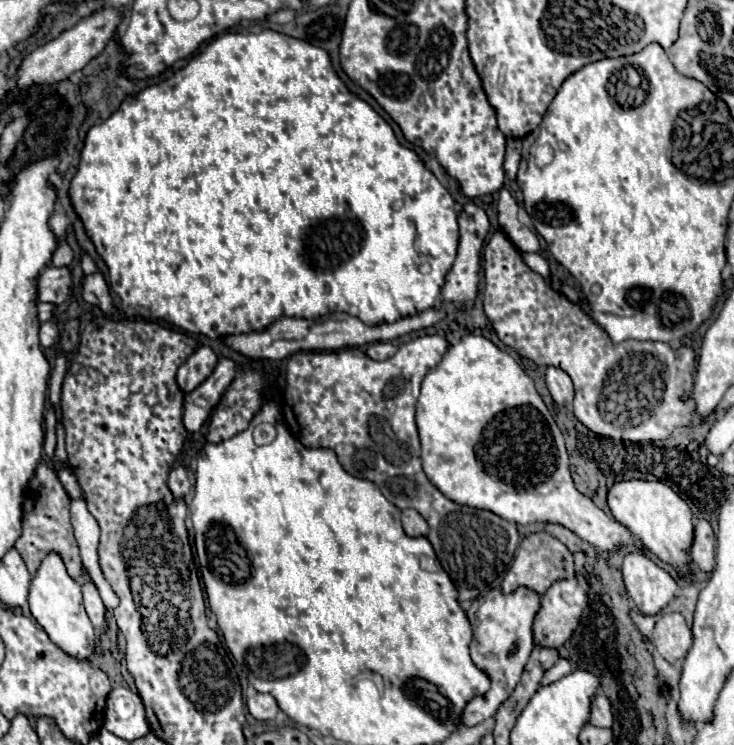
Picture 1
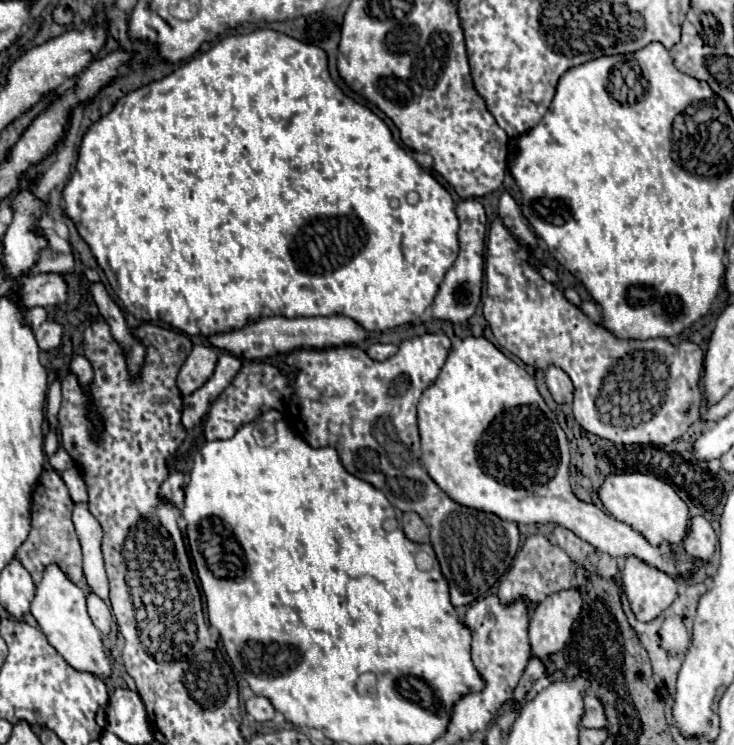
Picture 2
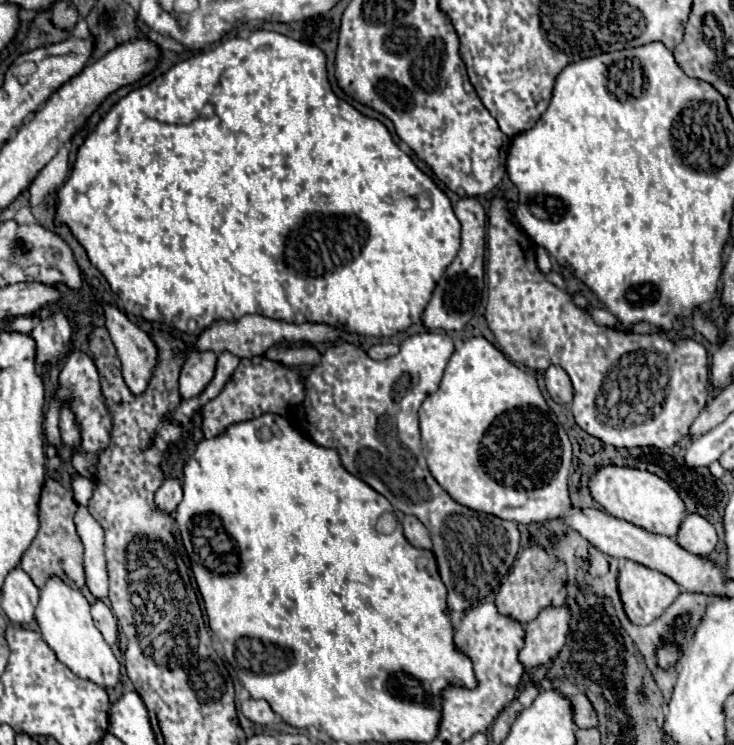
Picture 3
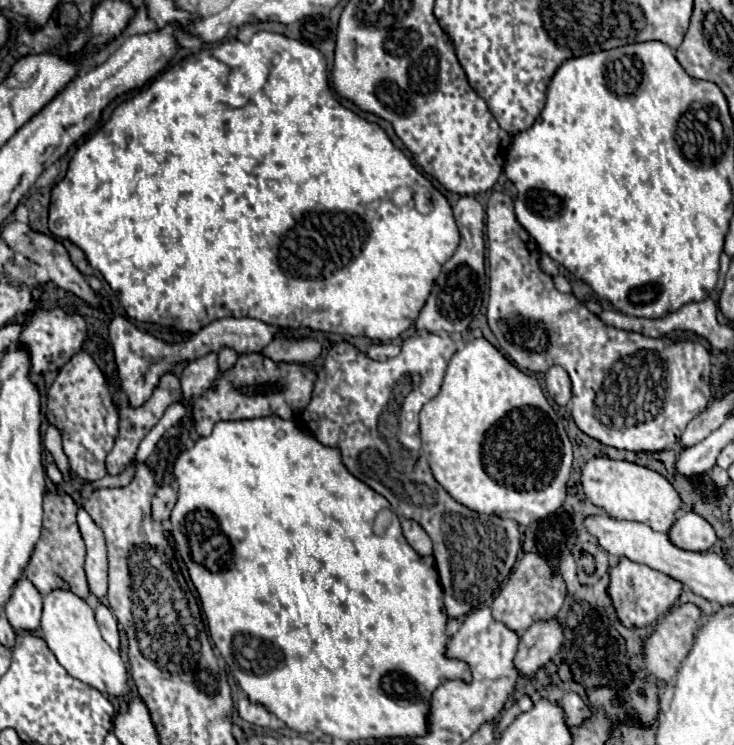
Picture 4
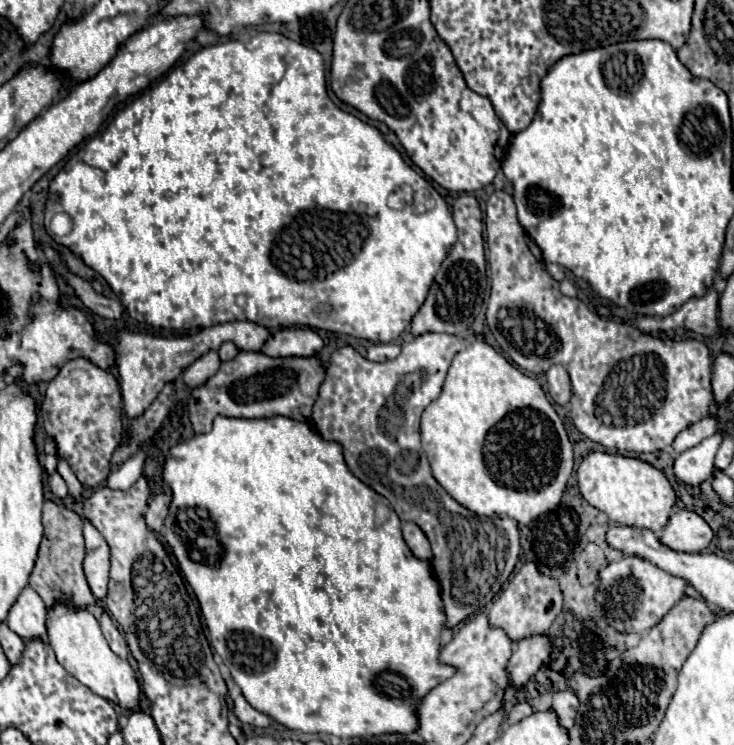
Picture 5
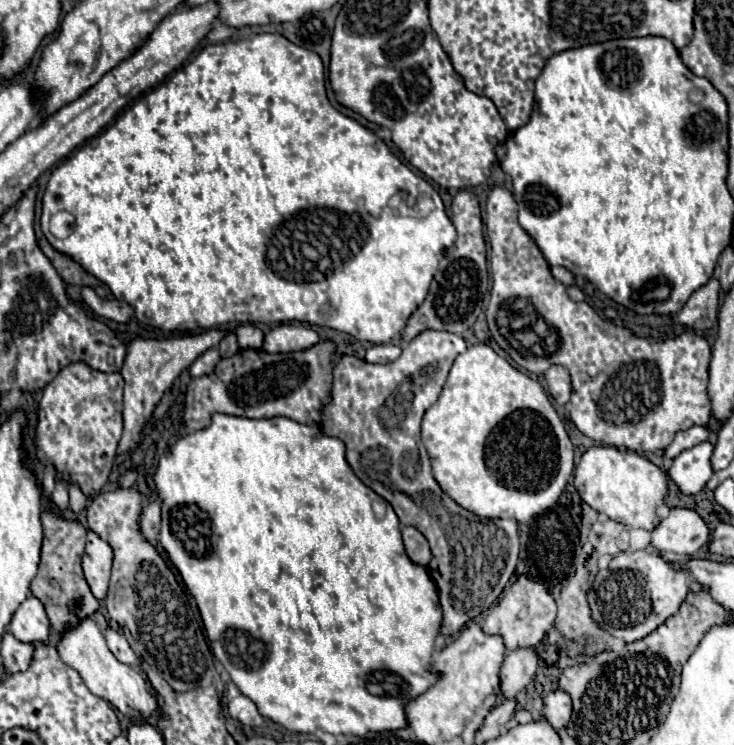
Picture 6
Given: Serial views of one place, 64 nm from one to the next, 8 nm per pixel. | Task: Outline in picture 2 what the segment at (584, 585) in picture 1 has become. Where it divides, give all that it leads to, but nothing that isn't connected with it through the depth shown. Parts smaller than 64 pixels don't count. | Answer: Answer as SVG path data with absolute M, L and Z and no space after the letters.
M560 590L542 600L530 620L530 646L532 656L550 658L570 638L572 624L582 608L582 596L578 590Z

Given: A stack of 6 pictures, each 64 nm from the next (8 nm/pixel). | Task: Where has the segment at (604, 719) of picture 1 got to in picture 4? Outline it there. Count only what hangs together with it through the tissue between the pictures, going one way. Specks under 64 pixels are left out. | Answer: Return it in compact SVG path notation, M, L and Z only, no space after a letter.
M568 692L562 700L560 700L564 714L566 714L566 722L568 726L580 726L584 724L584 720L588 720L588 704L584 702L582 696L578 696L576 692Z

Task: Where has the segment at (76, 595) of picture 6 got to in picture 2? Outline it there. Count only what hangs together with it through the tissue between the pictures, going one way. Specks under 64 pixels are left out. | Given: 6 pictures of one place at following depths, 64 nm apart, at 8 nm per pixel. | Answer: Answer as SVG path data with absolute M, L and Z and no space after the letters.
M46 468L40 474L38 484L36 484L36 488L32 492L32 508L30 508L32 528L30 528L30 534L24 540L24 544L20 544L20 548L18 548L20 554L16 552L16 556L20 556L20 562L30 572L34 582L40 582L42 570L52 562L60 564L64 574L74 584L78 584L80 578L84 576L82 574L82 550L80 550L80 542L76 538L74 524L72 524L72 518L70 518L72 508L74 508L74 502L72 502L70 494L68 494L68 488L62 482L60 474L56 470L52 470L52 468Z

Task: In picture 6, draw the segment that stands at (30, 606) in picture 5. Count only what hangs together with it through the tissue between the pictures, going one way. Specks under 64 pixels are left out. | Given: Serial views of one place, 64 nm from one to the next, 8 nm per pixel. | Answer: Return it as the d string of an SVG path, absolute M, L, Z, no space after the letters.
M28 596L24 604L20 604L8 624L8 632L12 632L20 642L28 644L44 642L48 638L50 622L42 602L36 600L36 596Z

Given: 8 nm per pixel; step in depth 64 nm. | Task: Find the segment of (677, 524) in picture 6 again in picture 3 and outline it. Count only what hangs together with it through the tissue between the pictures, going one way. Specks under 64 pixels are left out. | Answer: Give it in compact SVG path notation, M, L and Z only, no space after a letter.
M688 514L686 520L682 522L676 538L684 550L688 550L696 556L702 556L702 558L710 556L718 542L714 526L700 514Z

